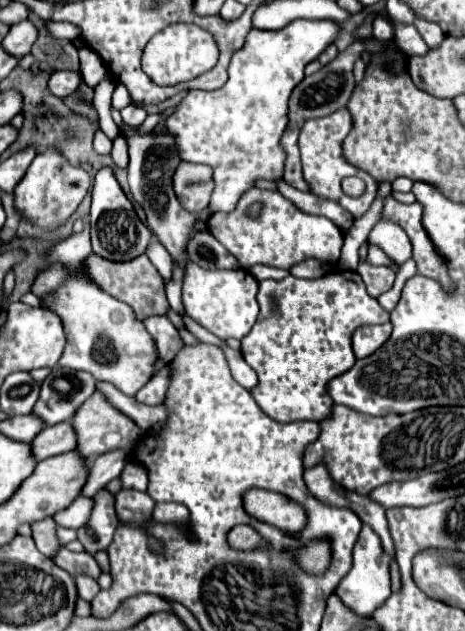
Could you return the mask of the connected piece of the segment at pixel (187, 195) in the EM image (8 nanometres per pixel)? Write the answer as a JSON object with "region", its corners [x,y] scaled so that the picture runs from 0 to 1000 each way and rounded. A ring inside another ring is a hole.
{"region":[[[385,261],[372,277],[372,300],[398,331],[428,334],[449,325],[458,306],[458,281],[445,261]]]}

